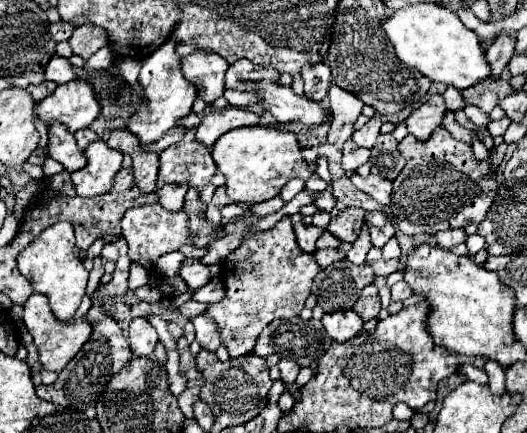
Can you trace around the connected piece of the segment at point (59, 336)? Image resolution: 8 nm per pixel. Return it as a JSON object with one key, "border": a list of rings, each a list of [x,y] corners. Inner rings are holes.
{"border":[[[33,293],[25,305],[23,305],[23,323],[27,327],[27,331],[33,337],[33,345],[39,351],[39,363],[43,369],[49,371],[59,371],[63,369],[75,355],[77,351],[83,347],[83,343],[89,339],[91,335],[91,325],[85,319],[77,319],[75,323],[67,325],[67,323],[59,323],[57,319],[53,321],[53,313],[49,309],[49,301],[45,295],[41,293]]]}

